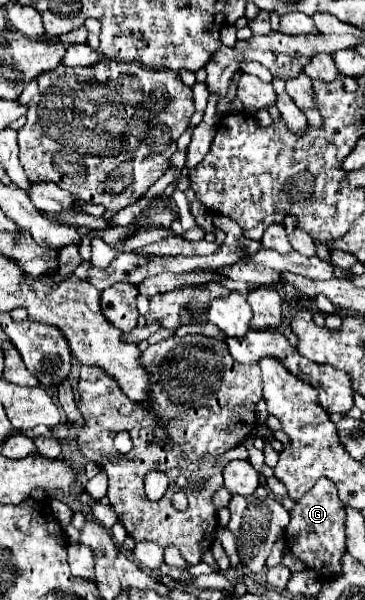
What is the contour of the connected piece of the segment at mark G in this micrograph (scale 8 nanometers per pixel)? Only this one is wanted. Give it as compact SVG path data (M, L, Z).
M319 478L313 490L305 494L295 508L291 510L291 522L285 532L285 540L291 552L301 558L311 570L319 572L325 578L333 578L341 570L341 556L345 548L345 508L337 494L337 488L329 478Z

